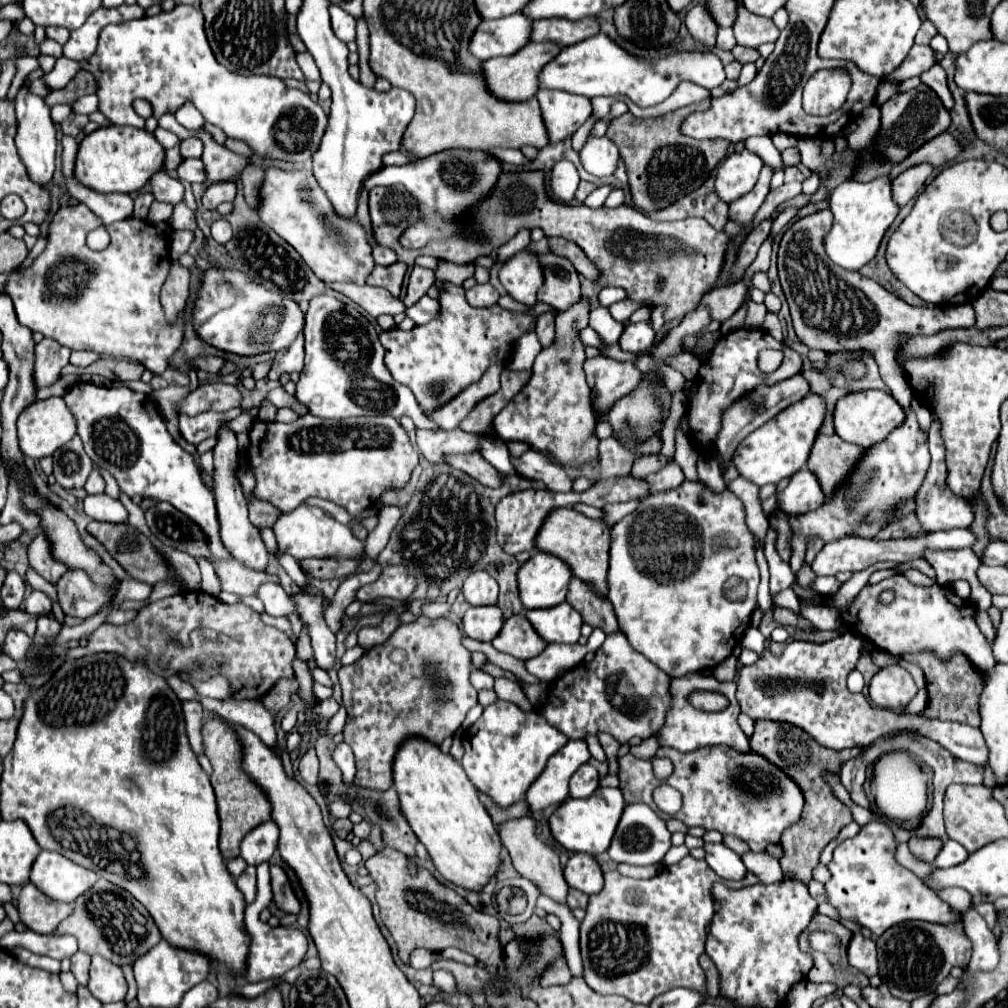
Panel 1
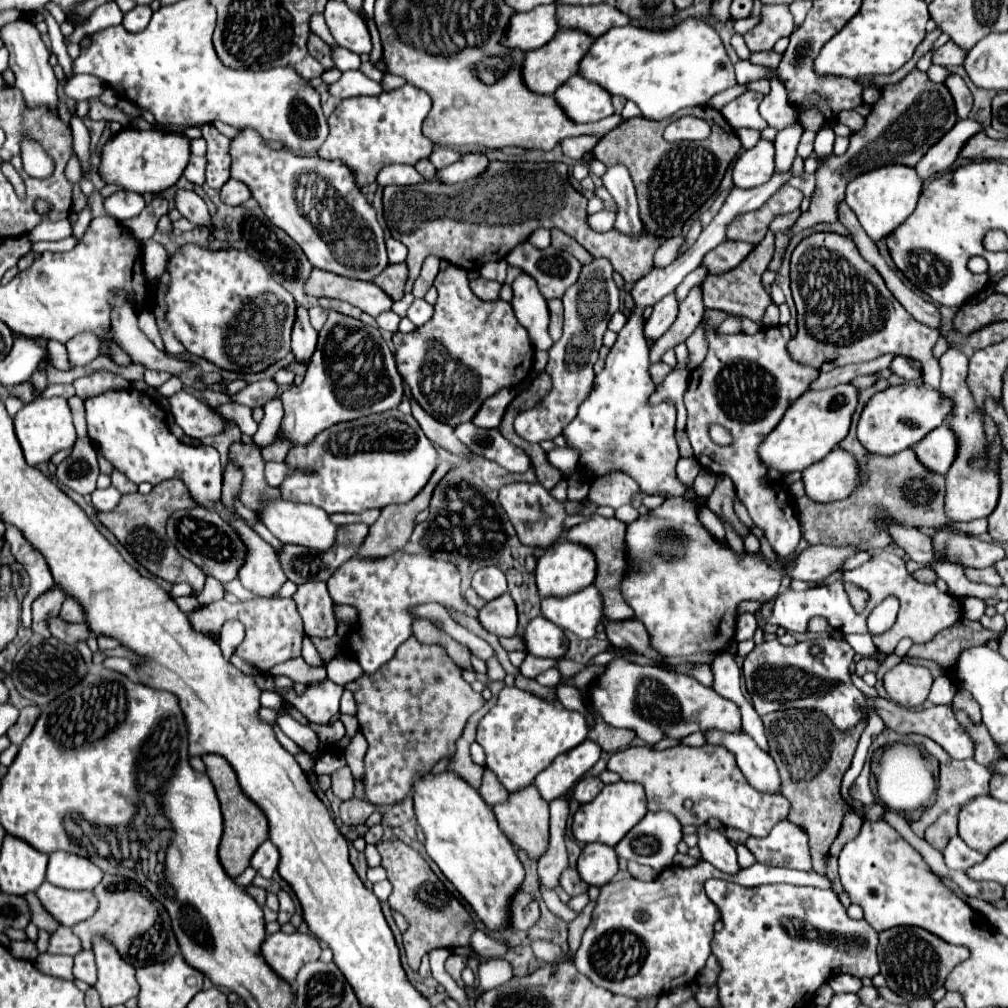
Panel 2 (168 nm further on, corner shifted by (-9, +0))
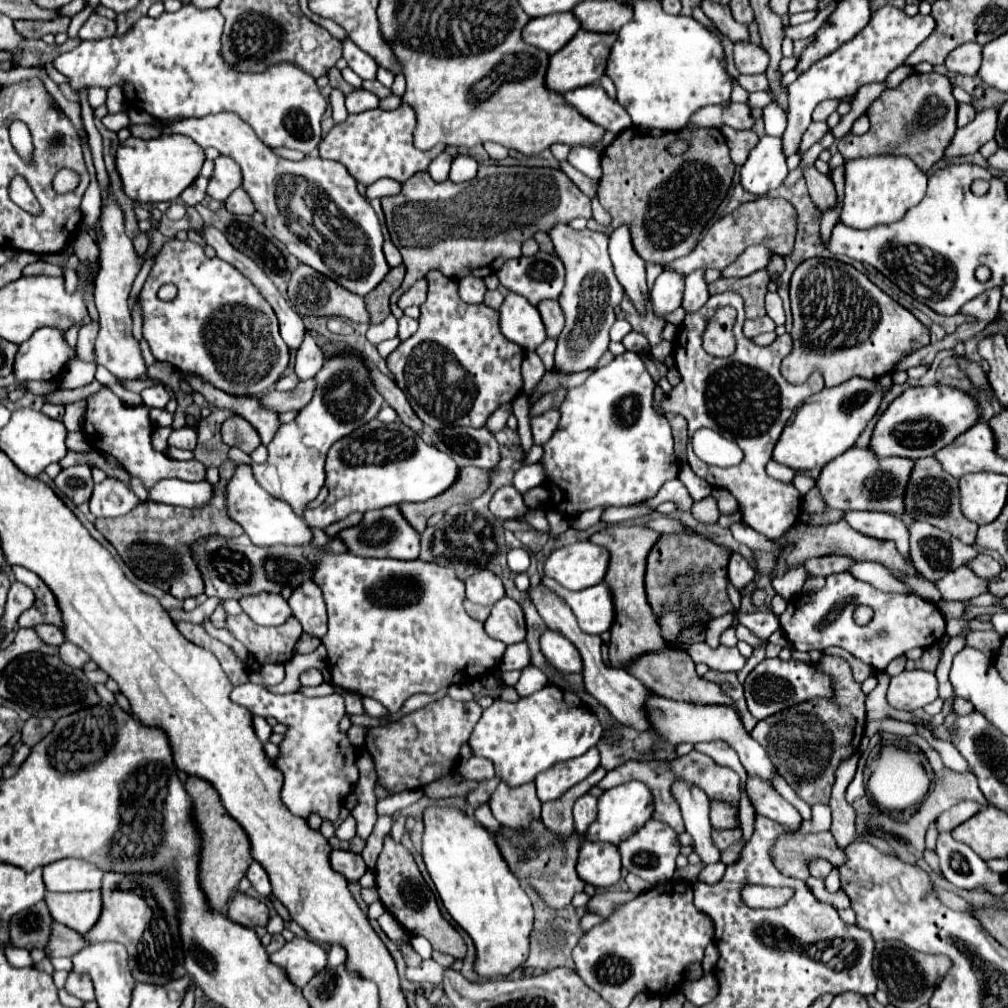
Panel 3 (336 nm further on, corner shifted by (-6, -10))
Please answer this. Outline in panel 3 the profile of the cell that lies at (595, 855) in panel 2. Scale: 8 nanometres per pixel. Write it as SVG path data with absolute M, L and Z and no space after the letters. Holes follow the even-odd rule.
M584 842L578 856L578 876L594 888L608 888L620 880L620 854L614 844Z

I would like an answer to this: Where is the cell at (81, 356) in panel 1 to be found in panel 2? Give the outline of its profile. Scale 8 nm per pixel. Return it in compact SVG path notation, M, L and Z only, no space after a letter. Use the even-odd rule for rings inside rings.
M139 312L139 328L145 332L145 336L159 348L163 350L163 340L161 334L157 334L157 324L153 312Z

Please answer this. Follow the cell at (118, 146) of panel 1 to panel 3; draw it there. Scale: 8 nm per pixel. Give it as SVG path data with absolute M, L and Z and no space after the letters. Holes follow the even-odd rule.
M178 134L160 136L154 140L130 138L128 142L120 144L116 152L116 170L122 180L122 190L128 198L138 200L140 204L156 204L178 198L180 192L200 174L202 162L204 150L188 136Z

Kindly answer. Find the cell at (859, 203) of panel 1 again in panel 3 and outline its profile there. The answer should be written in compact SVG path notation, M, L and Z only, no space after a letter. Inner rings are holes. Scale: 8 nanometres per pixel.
M874 156L846 164L846 190L840 220L846 226L866 230L878 224L892 224L916 206L926 194L926 174L904 156Z

